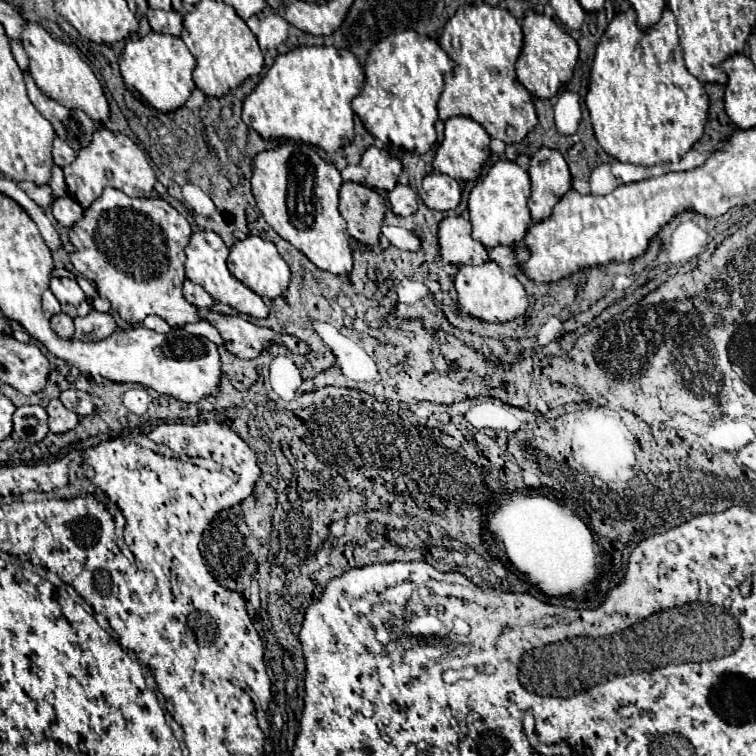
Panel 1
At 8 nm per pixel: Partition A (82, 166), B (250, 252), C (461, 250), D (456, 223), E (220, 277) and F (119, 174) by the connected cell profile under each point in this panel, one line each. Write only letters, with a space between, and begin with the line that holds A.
A F
B
C D
E

